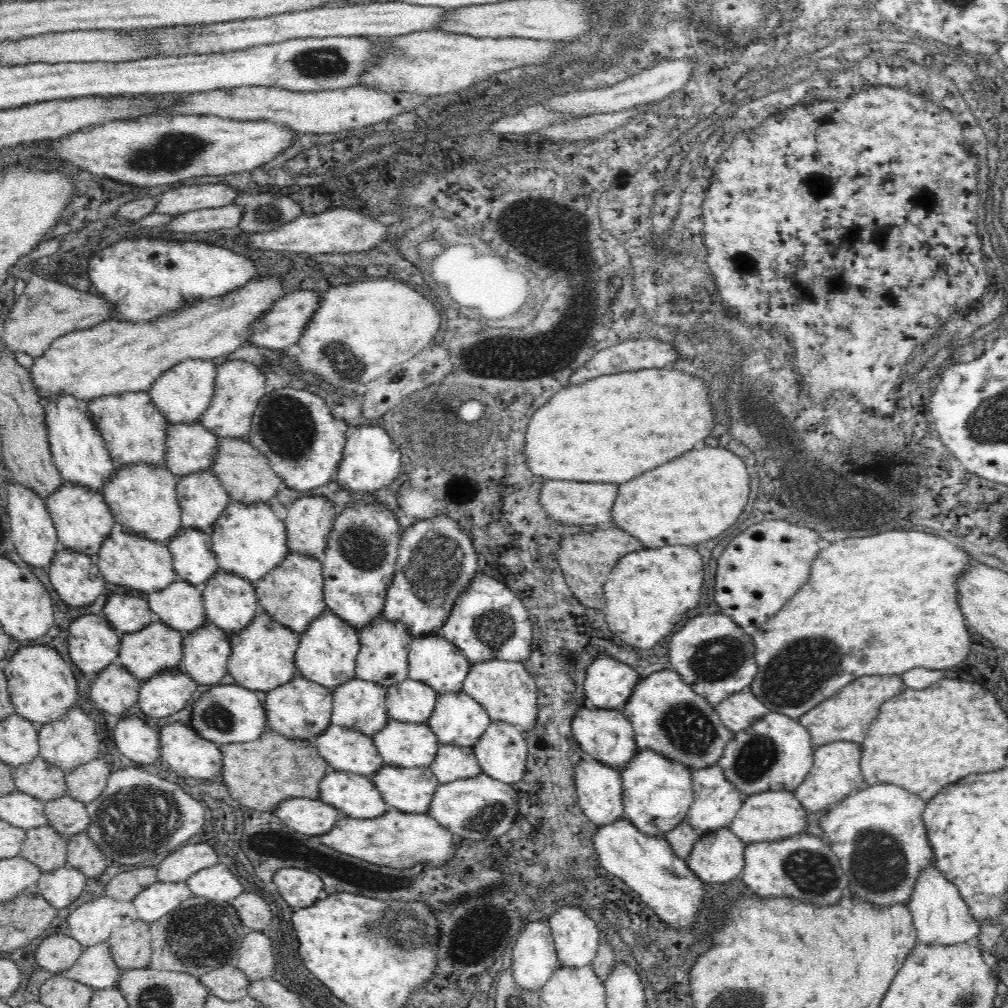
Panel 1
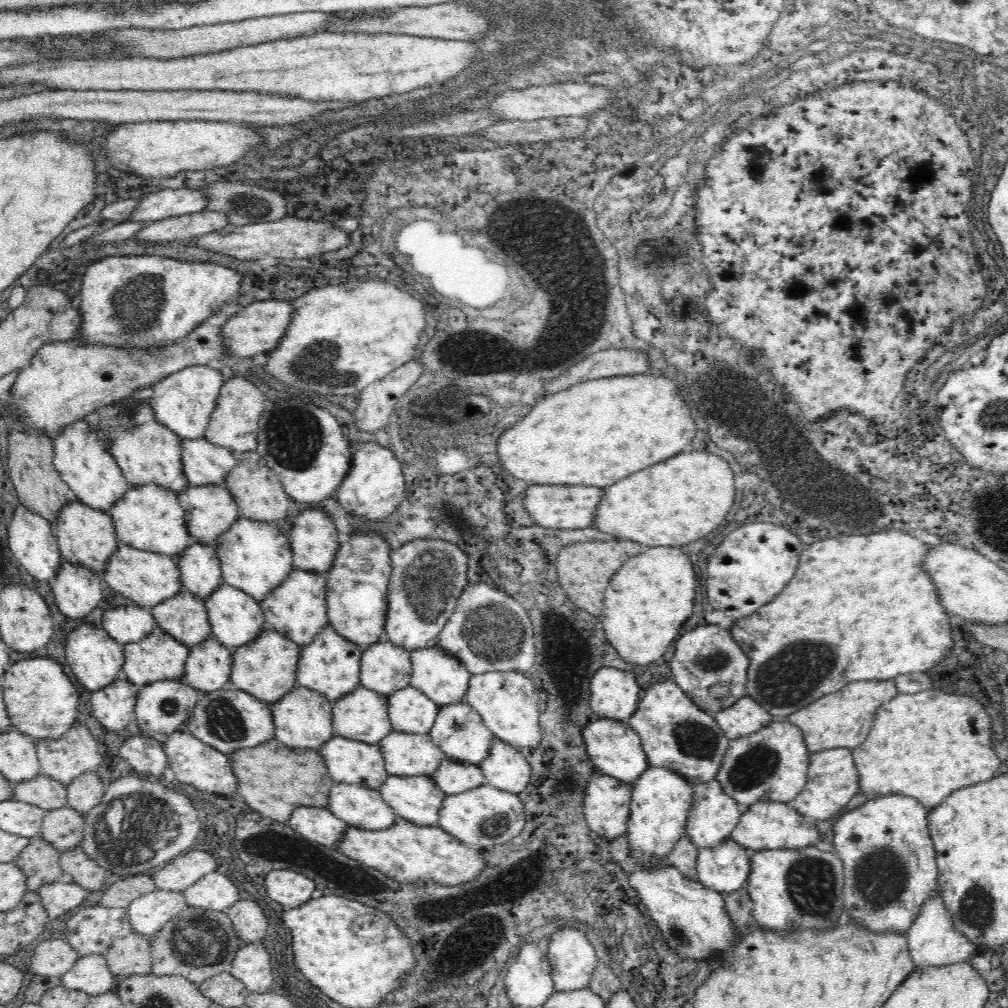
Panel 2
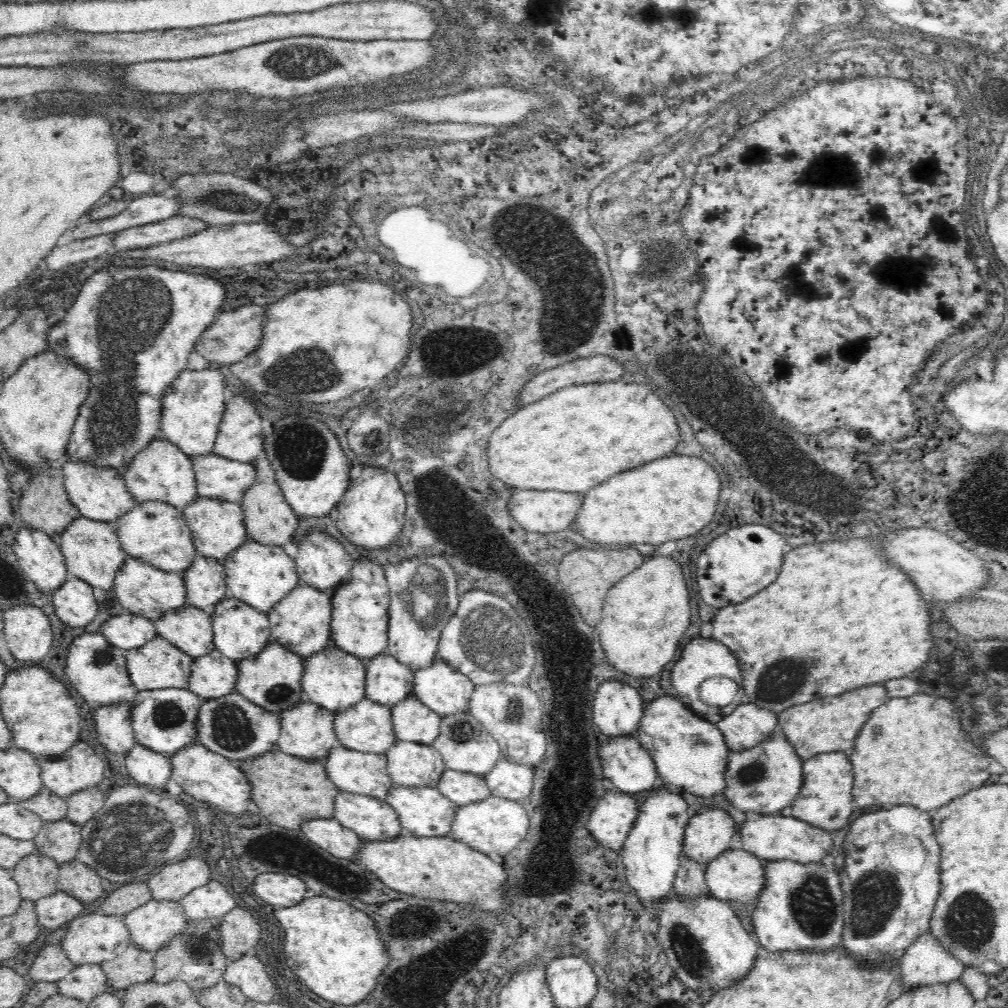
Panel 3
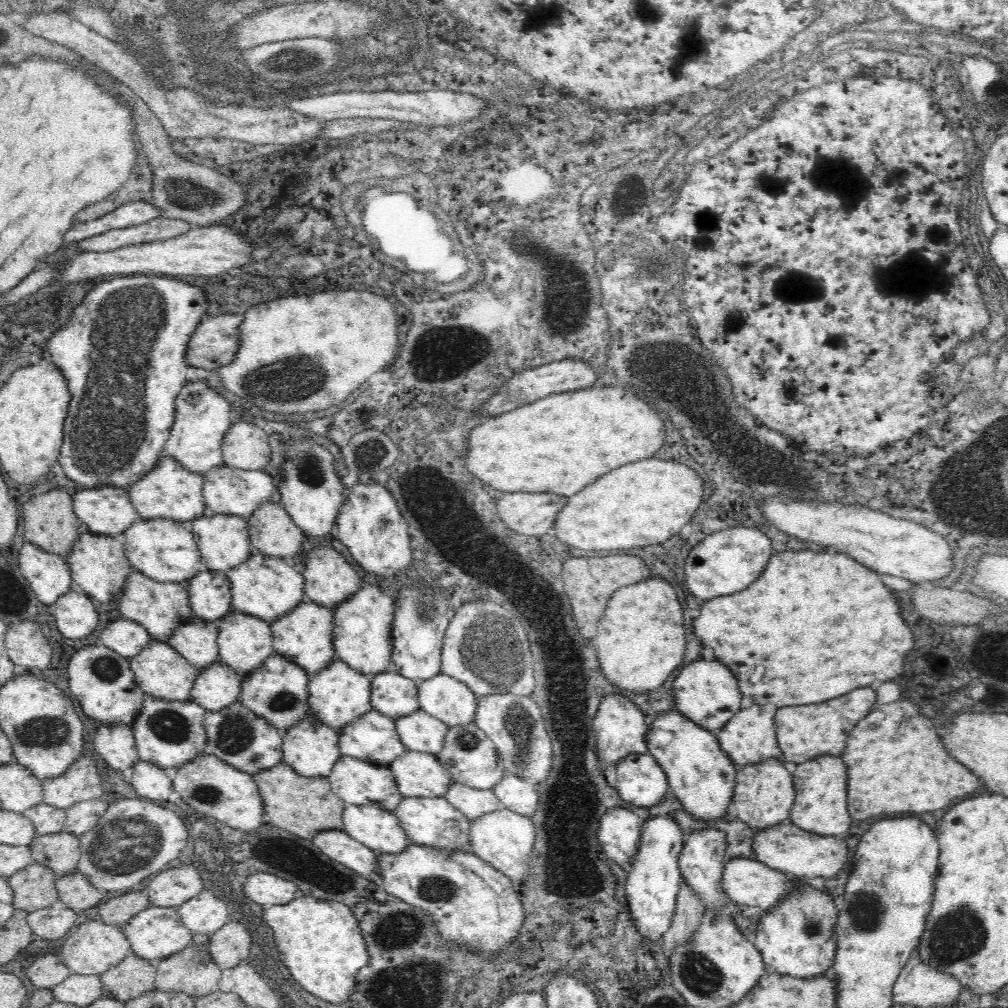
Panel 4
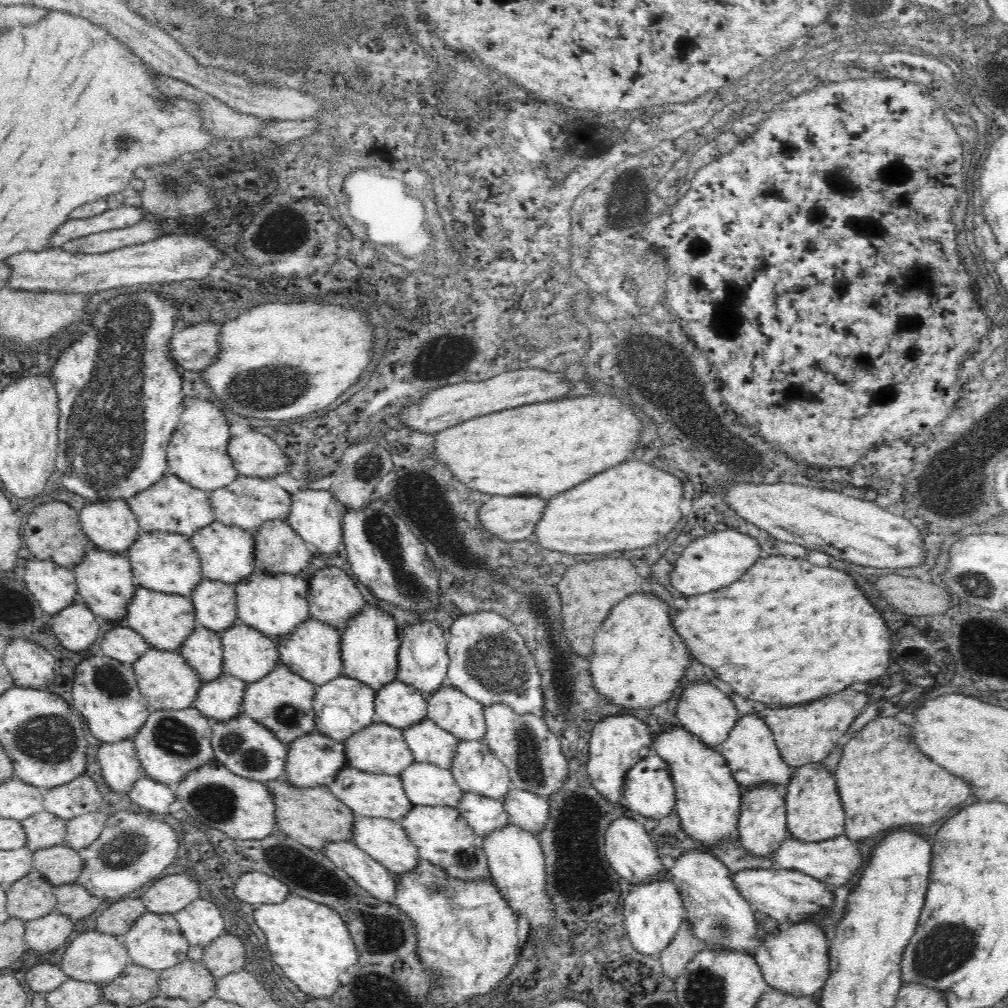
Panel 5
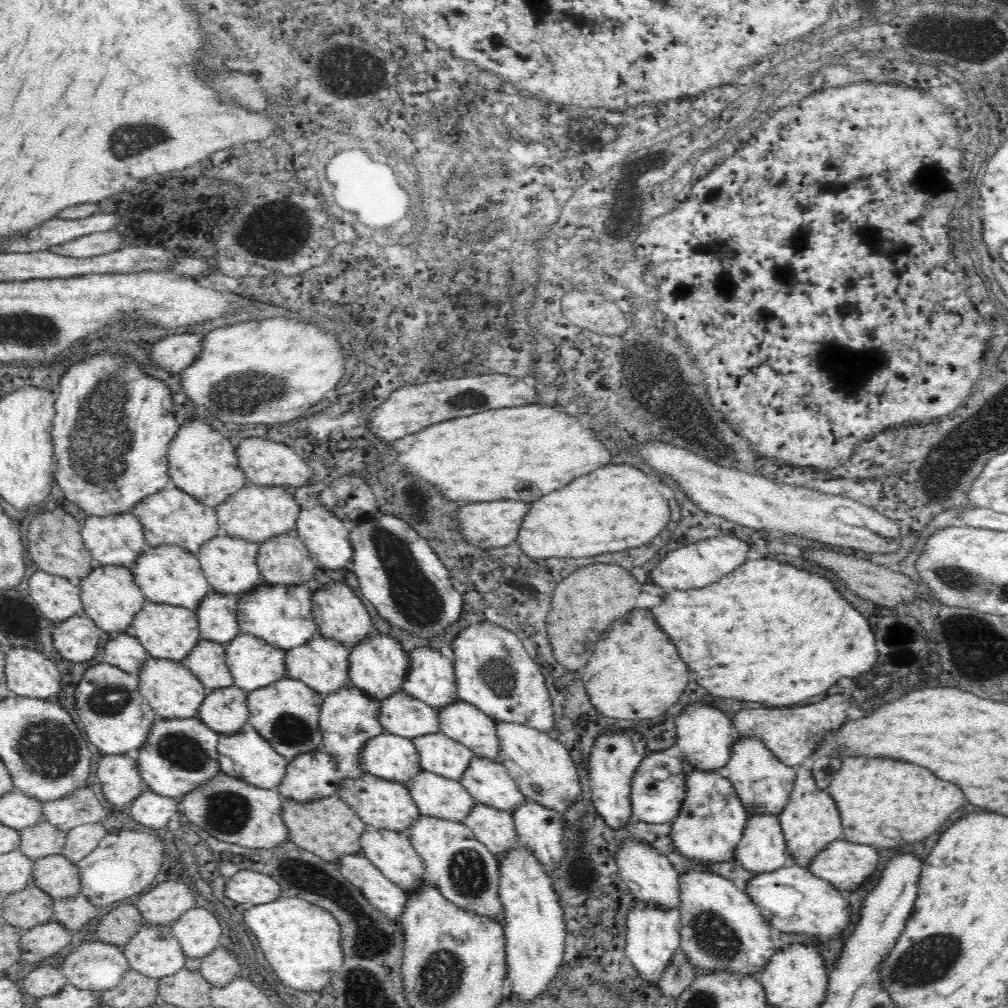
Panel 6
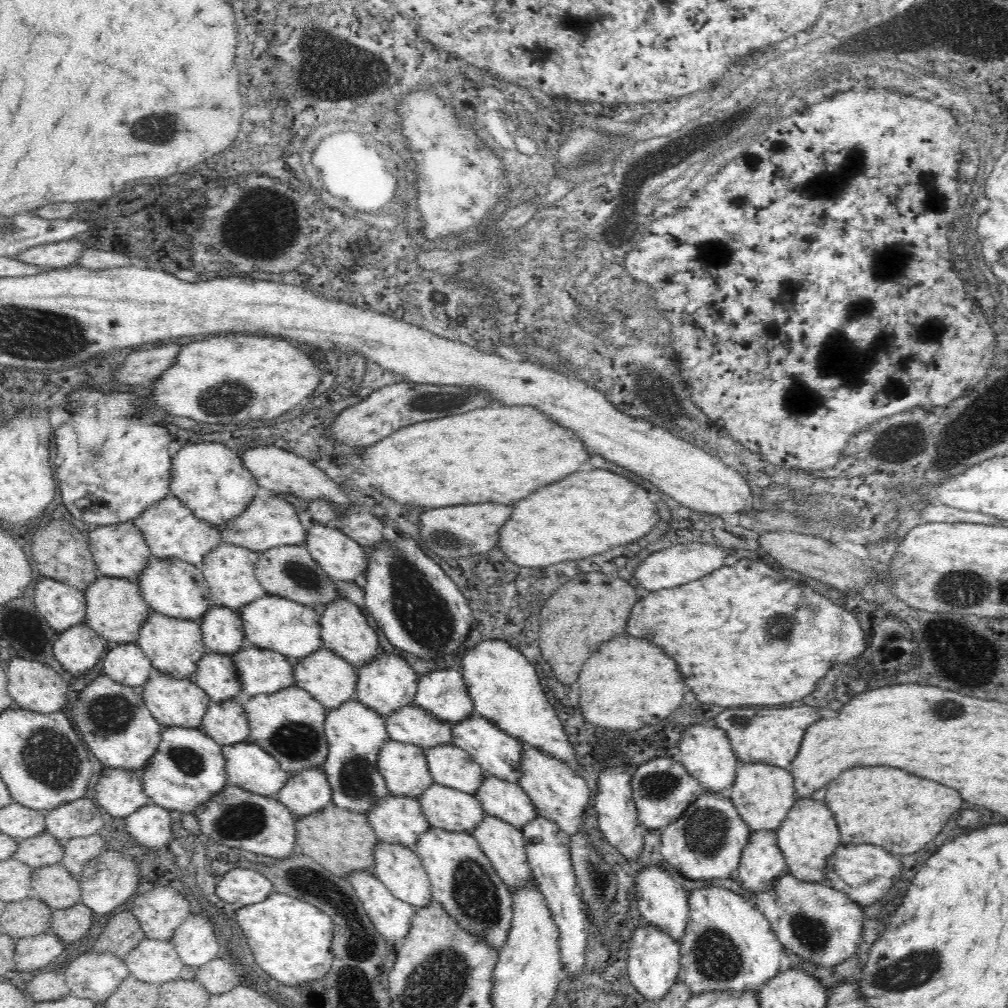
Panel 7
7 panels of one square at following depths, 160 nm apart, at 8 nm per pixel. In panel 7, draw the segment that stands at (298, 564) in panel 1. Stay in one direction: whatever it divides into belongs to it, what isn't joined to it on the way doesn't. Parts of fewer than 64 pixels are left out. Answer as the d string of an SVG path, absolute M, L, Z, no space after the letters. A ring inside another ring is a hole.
M325 647L312 652L306 658L294 661L294 684L310 693L327 710L336 710L346 704L350 698L355 698L358 680L358 669L347 660L336 656Z

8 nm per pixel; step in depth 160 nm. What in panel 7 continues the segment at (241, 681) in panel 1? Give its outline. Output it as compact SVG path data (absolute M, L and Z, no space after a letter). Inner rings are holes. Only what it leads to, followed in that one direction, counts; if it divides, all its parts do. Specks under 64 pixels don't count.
M295 684L278 692L258 694L244 702L250 732L246 742L258 744L273 756L280 768L290 775L306 768L319 768L326 762L328 742L324 720L327 708Z

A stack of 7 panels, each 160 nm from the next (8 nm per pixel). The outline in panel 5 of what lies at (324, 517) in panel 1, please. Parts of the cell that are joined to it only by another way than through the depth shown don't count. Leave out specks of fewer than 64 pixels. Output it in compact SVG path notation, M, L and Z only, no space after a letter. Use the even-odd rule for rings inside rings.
M328 566L328 568L316 570L312 574L312 578L309 580L307 599L309 616L337 628L340 634L344 632L348 620L352 620L352 616L356 616L367 604L351 576L348 576L346 572L336 566Z

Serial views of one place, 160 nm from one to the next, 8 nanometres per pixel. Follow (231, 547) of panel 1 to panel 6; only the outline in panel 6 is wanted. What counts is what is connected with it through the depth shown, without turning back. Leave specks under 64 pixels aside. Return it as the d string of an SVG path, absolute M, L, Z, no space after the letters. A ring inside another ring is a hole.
M264 584L240 596L237 617L241 632L260 637L272 646L292 650L306 644L318 631L312 614L313 593L309 586Z

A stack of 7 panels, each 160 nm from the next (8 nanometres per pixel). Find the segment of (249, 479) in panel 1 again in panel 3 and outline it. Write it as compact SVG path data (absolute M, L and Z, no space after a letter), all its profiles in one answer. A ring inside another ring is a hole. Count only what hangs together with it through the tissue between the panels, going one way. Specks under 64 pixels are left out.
M264 451L258 456L253 466L256 468L257 482L252 488L248 488L244 492L244 498L241 502L247 537L249 540L255 540L260 544L274 544L284 547L284 544L288 544L292 540L294 532L298 528L299 518L296 517L296 514L286 502L284 493L280 485L277 484L275 471L272 469Z

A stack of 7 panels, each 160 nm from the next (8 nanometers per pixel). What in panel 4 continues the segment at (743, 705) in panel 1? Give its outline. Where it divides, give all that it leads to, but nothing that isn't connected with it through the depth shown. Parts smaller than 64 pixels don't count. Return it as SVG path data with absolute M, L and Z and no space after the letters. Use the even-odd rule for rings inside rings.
M753 704L748 708L740 709L724 728L715 732L721 749L730 757L733 764L740 768L748 764L762 764L764 760L783 760L783 752L778 745L777 730L774 722L776 706Z

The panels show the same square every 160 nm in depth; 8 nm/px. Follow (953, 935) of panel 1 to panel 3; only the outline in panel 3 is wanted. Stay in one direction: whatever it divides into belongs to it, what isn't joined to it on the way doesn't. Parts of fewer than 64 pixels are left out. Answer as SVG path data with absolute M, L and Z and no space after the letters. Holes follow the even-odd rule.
M930 930L906 950L899 966L904 993L919 987L953 982L962 976L965 969L954 955L940 947Z

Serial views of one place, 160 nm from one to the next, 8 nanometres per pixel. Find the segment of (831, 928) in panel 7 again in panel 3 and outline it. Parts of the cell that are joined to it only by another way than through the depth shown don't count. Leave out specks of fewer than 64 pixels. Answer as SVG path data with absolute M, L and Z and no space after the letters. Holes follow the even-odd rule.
M743 848L728 849L706 866L705 881L718 900L748 903L764 888L764 862Z

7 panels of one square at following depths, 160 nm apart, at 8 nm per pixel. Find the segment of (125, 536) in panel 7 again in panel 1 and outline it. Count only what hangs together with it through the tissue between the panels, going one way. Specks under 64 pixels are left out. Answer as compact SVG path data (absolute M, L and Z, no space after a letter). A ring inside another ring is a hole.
M58 394L48 400L42 400L46 415L46 427L51 448L53 464L61 473L63 481L80 485L88 490L102 491L113 474L117 472L108 453L100 431L92 422L88 403L78 400L71 394Z

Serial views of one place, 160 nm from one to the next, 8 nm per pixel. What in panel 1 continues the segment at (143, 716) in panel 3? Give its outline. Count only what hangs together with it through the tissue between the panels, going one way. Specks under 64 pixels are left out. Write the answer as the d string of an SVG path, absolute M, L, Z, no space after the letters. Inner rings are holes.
M179 669L164 670L143 681L137 701L147 718L166 718L181 712L197 686L196 681Z

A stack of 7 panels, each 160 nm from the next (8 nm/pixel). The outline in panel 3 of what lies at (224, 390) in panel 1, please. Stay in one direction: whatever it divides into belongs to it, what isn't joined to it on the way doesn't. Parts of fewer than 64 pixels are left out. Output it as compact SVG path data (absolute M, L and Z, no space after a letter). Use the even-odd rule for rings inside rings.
M228 396L218 428L213 454L240 463L253 464L264 451L262 418L244 396Z

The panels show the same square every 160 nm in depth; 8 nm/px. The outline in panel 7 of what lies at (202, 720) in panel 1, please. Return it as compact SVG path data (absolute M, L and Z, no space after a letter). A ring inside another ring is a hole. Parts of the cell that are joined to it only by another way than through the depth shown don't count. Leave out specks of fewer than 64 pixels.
M240 742L230 746L223 746L222 752L225 758L226 784L228 785L236 785L248 792L276 799L278 792L290 778L290 774L280 768L278 761L263 748L260 748L258 744Z

